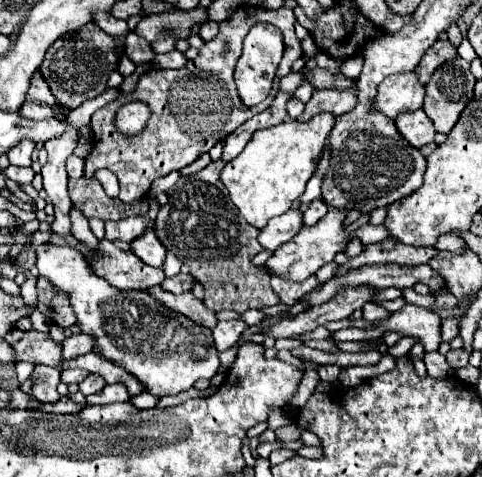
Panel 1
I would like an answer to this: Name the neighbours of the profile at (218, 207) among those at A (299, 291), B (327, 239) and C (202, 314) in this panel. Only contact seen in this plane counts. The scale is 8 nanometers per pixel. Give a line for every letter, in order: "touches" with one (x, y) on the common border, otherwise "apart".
A: touches (273, 290)
B: touches (265, 271)
C: touches (207, 306)

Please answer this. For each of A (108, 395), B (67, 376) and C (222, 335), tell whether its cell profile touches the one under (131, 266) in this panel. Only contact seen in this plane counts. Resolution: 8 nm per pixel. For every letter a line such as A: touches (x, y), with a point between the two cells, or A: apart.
A: apart
B: apart
C: apart

